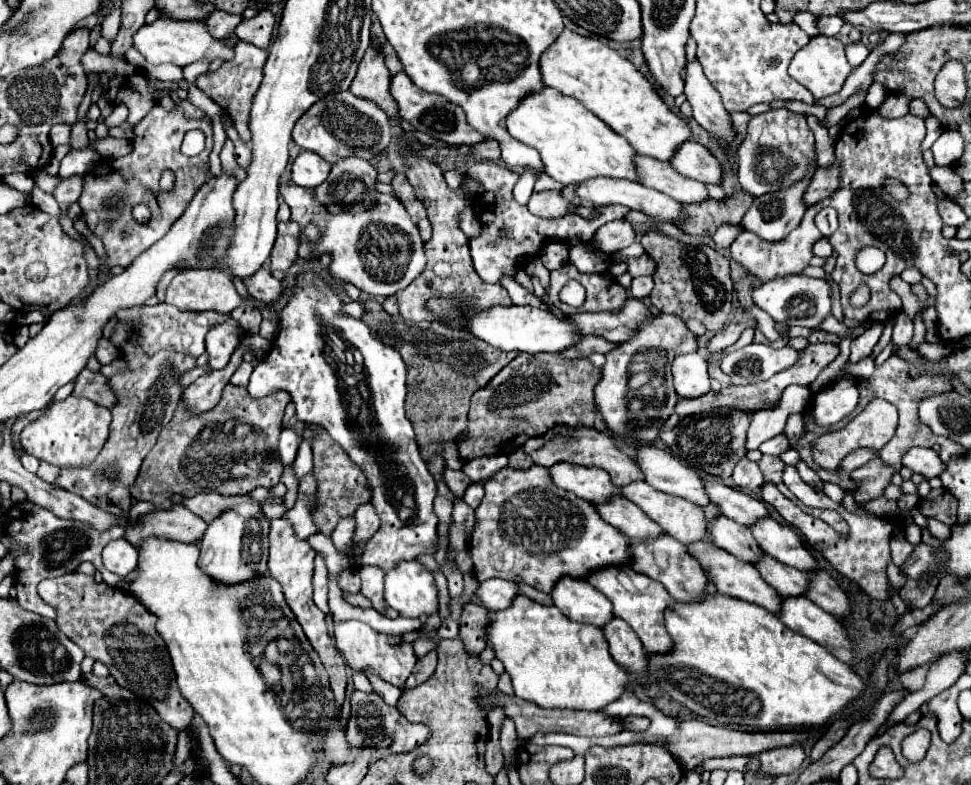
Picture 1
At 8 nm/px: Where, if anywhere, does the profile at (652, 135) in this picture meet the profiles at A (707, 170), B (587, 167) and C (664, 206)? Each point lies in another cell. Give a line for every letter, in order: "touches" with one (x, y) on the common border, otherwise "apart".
A: touches (676, 149)
B: touches (593, 114)
C: apart

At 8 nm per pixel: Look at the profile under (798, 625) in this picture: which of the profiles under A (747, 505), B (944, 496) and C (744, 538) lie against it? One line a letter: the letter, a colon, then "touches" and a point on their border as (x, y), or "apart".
A: apart
B: apart
C: apart

